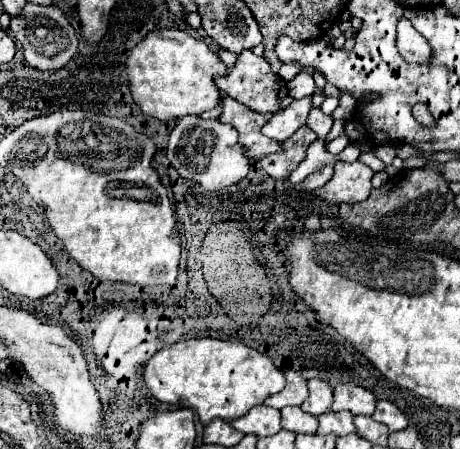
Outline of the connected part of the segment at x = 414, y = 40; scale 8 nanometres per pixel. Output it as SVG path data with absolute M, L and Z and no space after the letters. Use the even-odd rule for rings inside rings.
M408 18L398 22L398 50L406 62L426 62L432 58L432 46L428 46L428 40L414 30Z

